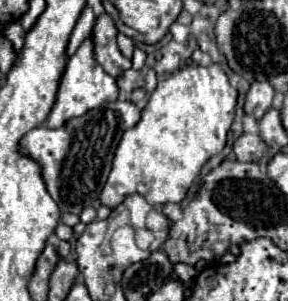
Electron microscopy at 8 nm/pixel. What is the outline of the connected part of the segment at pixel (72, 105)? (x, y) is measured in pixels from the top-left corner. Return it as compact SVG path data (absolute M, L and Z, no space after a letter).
M86 39L78 51L68 59L66 63L66 71L60 79L60 89L58 89L58 95L56 95L56 103L48 115L48 121L46 125L50 129L58 129L62 127L68 119L74 119L74 117L80 117L84 115L86 111L90 109L96 109L104 103L110 103L110 101L116 101L118 99L118 87L116 87L116 79L110 77L98 63L96 59L92 57L92 39Z

